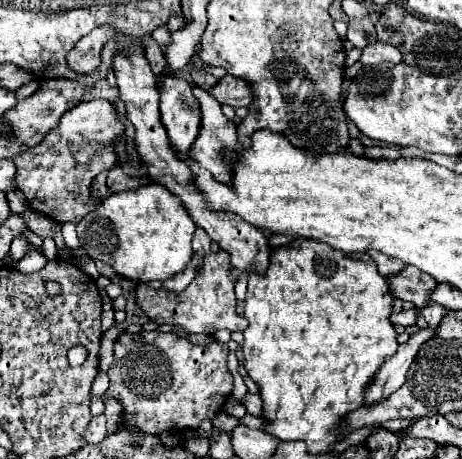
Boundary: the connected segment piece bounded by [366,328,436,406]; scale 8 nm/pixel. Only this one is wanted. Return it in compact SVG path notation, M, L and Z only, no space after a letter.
M420 328L416 334L410 336L410 340L406 344L402 344L398 348L398 352L392 358L388 358L388 362L384 362L384 366L380 368L380 374L376 374L376 382L372 384L372 390L368 390L366 406L382 402L384 398L388 398L392 392L396 392L404 384L406 372L408 372L410 364L414 362L420 346L426 340L430 340L434 336L434 332L436 330L432 330L432 328Z

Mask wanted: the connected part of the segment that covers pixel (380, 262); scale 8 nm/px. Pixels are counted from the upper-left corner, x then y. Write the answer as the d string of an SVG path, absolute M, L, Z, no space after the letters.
M368 250L368 254L370 254L372 260L376 262L378 272L380 272L382 276L398 274L400 268L404 268L404 262L400 262L400 258L388 258L386 254L380 254L380 252L376 252L376 250Z

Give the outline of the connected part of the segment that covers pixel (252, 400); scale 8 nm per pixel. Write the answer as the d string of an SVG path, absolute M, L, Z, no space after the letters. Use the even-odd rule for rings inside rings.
M246 394L242 398L242 404L248 410L248 414L252 414L252 416L260 416L262 414L262 402L260 402L258 394Z

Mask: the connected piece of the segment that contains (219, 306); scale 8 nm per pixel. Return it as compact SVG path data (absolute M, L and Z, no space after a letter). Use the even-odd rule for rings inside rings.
M224 250L210 252L204 256L202 270L192 280L192 284L182 292L168 292L168 290L154 290L148 284L136 284L134 288L136 304L144 310L144 314L158 322L158 324L176 324L182 326L190 334L206 334L212 336L216 330L228 328L230 332L242 332L248 326L244 316L236 312L236 296L234 296L234 282L228 278L228 254Z

